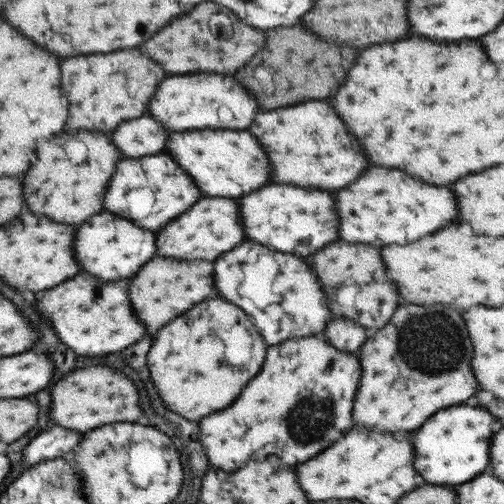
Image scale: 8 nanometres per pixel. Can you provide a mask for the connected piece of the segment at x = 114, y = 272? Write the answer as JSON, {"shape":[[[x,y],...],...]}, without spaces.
{"shape":[[[110,211],[102,212],[78,226],[76,254],[82,264],[80,272],[88,272],[92,276],[98,276],[100,280],[128,278],[156,256],[156,231],[138,227],[132,221],[118,218],[118,215]]]}

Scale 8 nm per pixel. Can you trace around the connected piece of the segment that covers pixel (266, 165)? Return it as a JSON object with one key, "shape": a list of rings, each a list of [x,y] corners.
{"shape":[[[218,128],[172,132],[166,144],[166,153],[172,155],[178,165],[192,175],[206,197],[238,198],[272,182],[272,164],[262,144],[249,129]]]}

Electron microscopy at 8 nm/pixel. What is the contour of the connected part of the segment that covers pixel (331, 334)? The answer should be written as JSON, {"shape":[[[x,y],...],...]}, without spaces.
{"shape":[[[344,317],[330,321],[323,332],[326,341],[330,341],[338,350],[357,354],[366,338],[366,327]]]}

